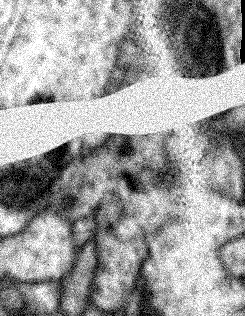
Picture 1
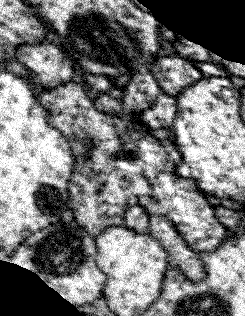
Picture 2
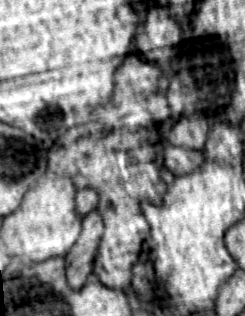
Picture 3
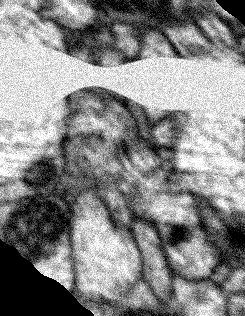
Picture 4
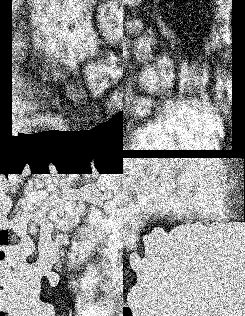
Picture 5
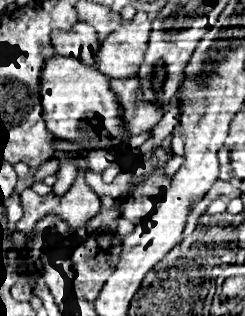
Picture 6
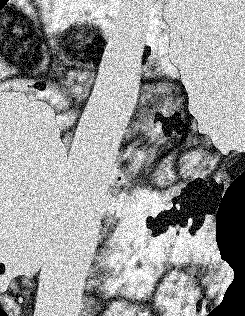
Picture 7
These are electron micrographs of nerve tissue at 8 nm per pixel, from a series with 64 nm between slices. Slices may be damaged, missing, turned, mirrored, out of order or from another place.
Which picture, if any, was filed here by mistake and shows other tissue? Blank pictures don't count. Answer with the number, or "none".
6

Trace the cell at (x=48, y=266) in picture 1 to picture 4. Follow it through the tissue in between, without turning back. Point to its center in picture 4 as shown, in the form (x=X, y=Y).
(x=108, y=257)

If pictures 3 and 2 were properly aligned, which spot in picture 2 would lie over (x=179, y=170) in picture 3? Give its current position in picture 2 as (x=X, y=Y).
(x=163, y=121)

